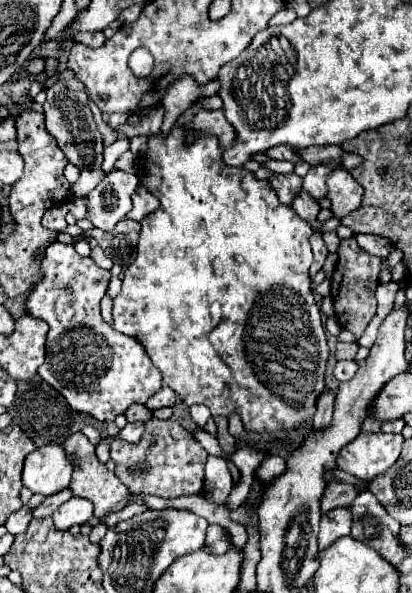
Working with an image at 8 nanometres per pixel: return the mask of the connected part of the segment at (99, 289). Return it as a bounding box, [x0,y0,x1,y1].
[25,241,161,421]

